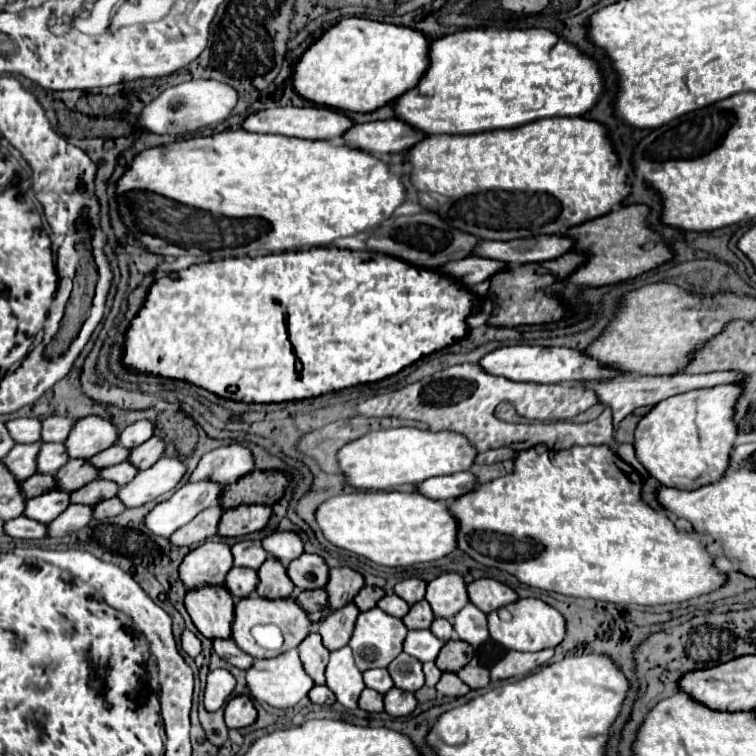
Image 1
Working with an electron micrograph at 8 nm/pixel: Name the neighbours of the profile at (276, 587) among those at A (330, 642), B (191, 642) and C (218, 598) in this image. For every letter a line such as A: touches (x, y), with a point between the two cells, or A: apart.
A: apart
B: apart
C: apart

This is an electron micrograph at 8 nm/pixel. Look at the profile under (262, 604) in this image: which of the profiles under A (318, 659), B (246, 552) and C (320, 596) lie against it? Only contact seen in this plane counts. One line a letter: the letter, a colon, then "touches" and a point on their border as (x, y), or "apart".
A: touches (305, 637)
B: apart
C: touches (301, 607)

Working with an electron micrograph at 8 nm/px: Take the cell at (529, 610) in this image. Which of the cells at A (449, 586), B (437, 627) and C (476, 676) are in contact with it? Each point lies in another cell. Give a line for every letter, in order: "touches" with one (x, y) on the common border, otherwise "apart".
A: apart
B: apart
C: apart

